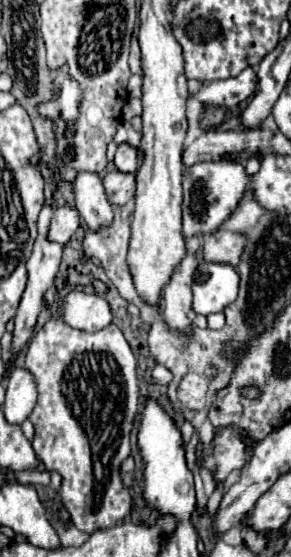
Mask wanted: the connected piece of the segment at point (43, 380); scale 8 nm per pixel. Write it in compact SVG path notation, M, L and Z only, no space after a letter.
M52 318L28 342L24 368L34 376L38 388L38 402L30 414L30 420L36 428L32 448L48 470L60 472L60 500L68 508L72 524L78 530L94 532L98 528L108 528L124 520L130 512L132 494L122 484L120 464L130 454L130 432L140 396L136 358L124 340L124 334L114 324L100 332L84 332L70 328L58 318Z

